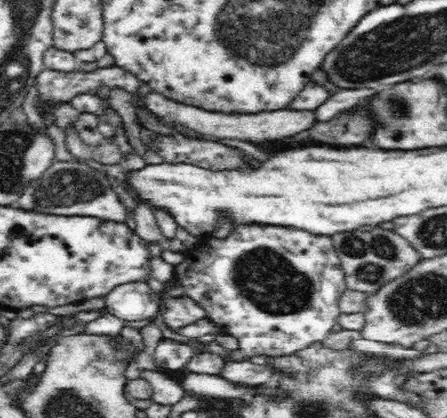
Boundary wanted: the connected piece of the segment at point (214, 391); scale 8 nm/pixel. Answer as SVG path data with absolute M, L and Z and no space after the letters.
M186 373L186 375L180 375L184 377L182 379L182 385L184 389L192 391L192 393L198 393L198 395L206 395L206 397L220 397L220 399L231 399L234 402L239 402L245 399L247 396L252 396L261 391L262 386L257 389L244 389L240 387L234 387L232 383L220 379L216 375L194 375L194 373Z

